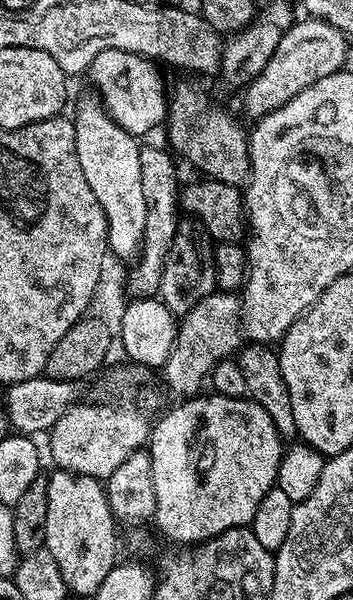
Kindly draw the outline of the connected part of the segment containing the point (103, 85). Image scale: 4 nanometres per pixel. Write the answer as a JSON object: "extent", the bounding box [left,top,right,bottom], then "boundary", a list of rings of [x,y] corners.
{"extent":[86,49,170,137],"boundary":[[[102,49],[102,53],[98,53],[88,67],[86,79],[89,79],[96,86],[97,92],[95,91],[95,94],[108,111],[108,116],[119,127],[126,129],[126,133],[143,137],[143,135],[150,134],[159,123],[161,126],[168,118],[170,95],[167,90],[164,92],[164,79],[160,76],[159,69],[161,70],[153,60],[148,59],[145,55],[135,55],[122,49]]]}

